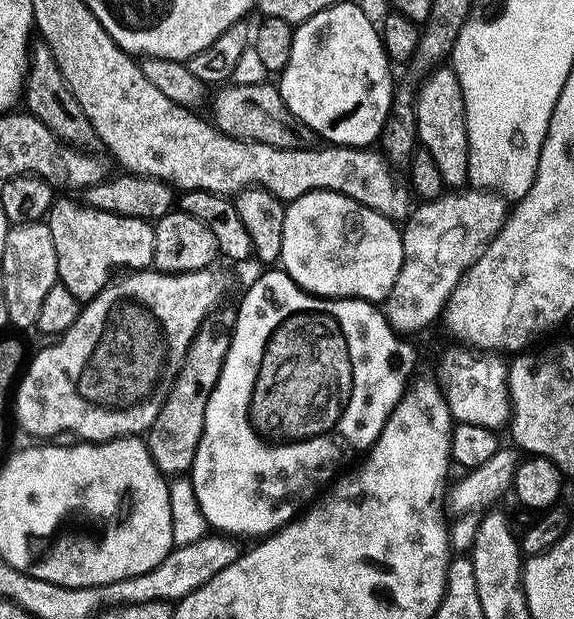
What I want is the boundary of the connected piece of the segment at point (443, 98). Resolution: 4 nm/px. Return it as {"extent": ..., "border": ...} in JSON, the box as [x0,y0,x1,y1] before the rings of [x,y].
{"extent":[415,64,469,187],"border":[[[445,64],[430,69],[425,76],[425,83],[415,90],[418,143],[431,152],[431,160],[439,167],[439,176],[443,176],[446,187],[464,187],[469,182],[469,141],[463,88],[456,72]]]}

